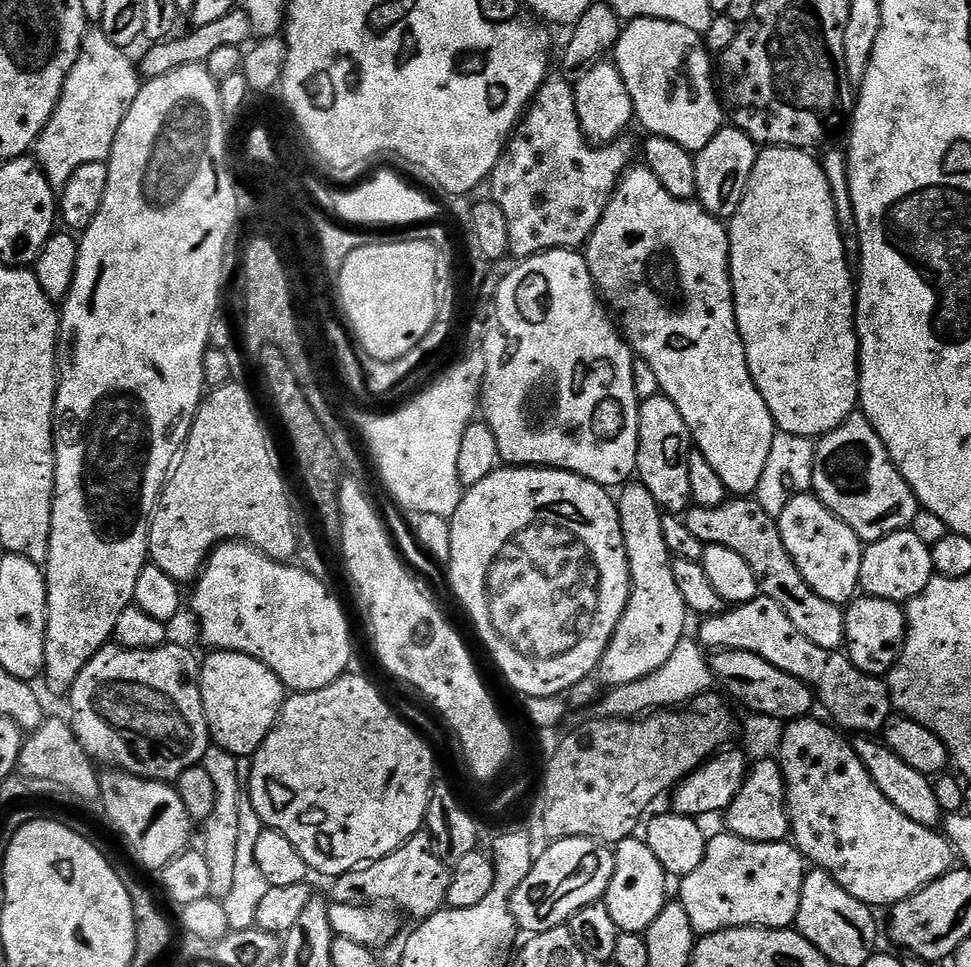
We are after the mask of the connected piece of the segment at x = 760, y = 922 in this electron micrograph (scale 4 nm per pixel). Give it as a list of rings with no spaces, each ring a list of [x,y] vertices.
[[[731,834],[712,836],[702,858],[702,866],[694,874],[679,881],[678,902],[690,920],[690,926],[700,936],[725,932],[727,928],[792,928],[802,902],[802,882],[806,875],[804,856],[791,842],[767,844],[750,842]]]

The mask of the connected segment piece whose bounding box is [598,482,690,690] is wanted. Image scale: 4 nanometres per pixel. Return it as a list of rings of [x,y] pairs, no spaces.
[[[629,482],[619,489],[618,507],[632,589],[626,610],[606,646],[606,654],[600,659],[598,677],[608,690],[638,682],[638,678],[646,678],[664,665],[685,635],[686,618],[690,614],[674,582],[674,557],[666,546],[666,538],[662,538],[664,516],[654,494],[642,483]]]

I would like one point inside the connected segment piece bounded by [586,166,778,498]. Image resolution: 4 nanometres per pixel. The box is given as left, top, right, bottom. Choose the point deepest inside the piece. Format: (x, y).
(660, 264)

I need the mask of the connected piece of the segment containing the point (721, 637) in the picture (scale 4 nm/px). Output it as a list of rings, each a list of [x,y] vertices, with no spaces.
[[[763,594],[745,604],[729,607],[719,616],[707,617],[700,625],[698,639],[705,649],[753,652],[778,666],[778,670],[794,674],[794,678],[812,687],[819,707],[821,704],[832,715],[831,723],[845,733],[883,733],[884,723],[893,715],[892,698],[881,677],[858,670],[843,651],[822,650],[822,646],[814,646],[814,642],[810,642],[810,638],[806,638],[790,618],[786,618],[786,610]]]

